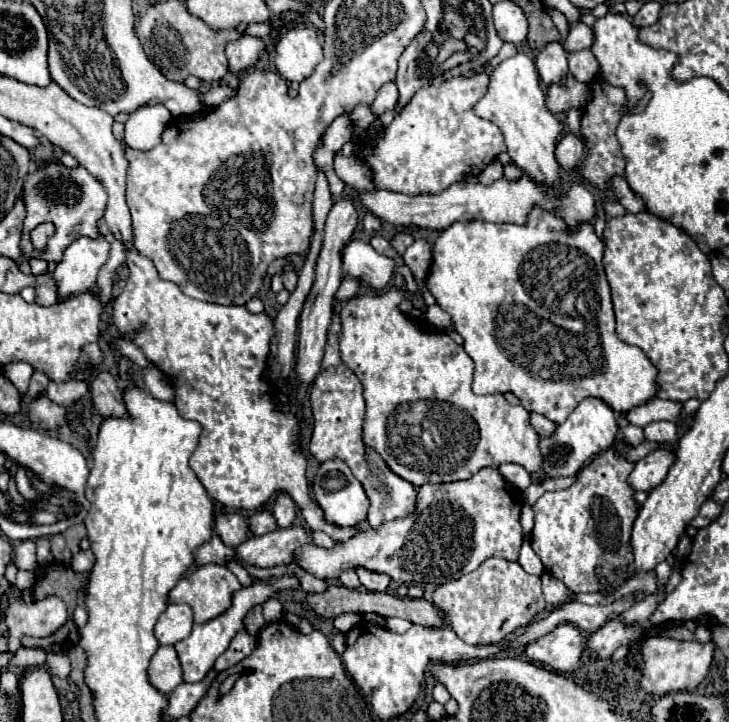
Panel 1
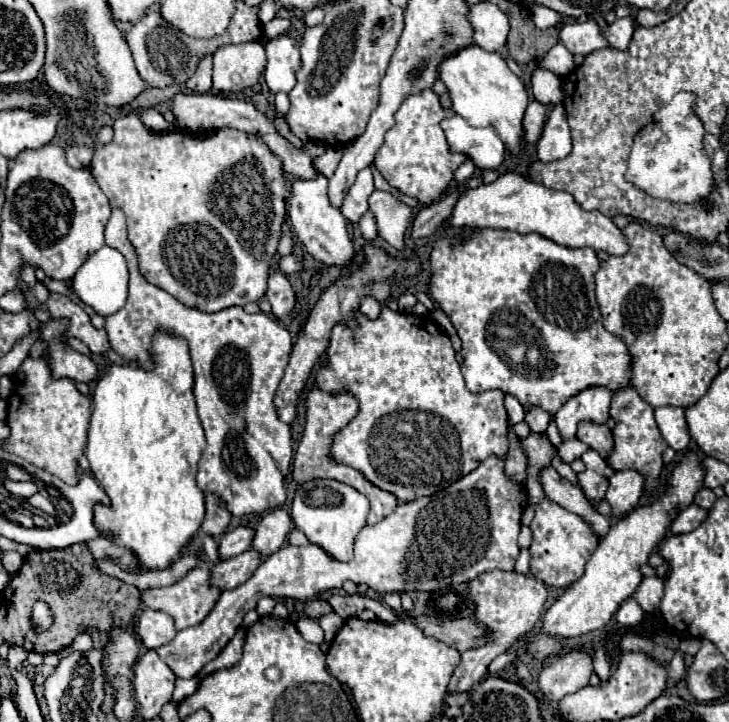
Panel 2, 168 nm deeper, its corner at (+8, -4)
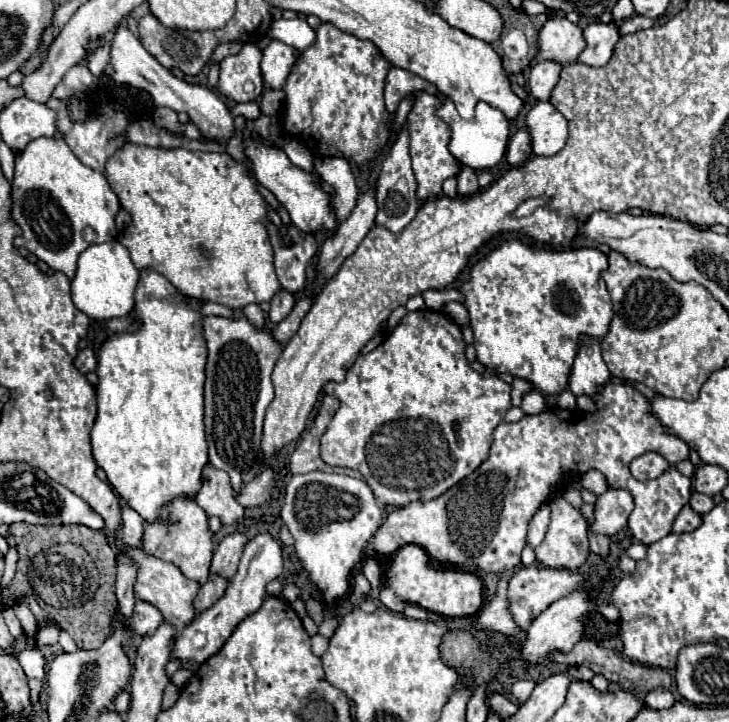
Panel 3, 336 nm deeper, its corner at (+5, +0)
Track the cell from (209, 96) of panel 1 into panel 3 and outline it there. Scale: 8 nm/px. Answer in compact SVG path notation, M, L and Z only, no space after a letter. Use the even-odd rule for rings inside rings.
M314 158L314 168L320 178L334 188L330 194L330 208L336 220L344 222L358 202L358 188L350 164L344 158Z

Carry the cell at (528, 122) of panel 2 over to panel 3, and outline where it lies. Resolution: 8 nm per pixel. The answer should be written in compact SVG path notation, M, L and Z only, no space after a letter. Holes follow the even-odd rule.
M522 128L512 136L512 140L508 144L506 160L508 160L510 166L522 166L530 156L532 156L530 134L526 134L526 128Z

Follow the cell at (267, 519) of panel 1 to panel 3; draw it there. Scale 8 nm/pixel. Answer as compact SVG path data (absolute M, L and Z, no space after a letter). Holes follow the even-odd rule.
M238 532L228 534L214 550L210 574L230 580L238 570L238 562L240 562L240 556L242 556L246 542L248 542L248 538L244 534L238 534Z

